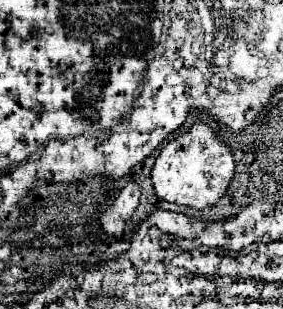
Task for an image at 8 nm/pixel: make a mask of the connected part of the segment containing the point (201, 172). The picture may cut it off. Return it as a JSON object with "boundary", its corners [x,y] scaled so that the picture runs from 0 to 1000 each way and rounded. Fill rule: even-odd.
{"boundary":[[[689,392],[668,424],[625,437],[569,482],[534,547],[534,579],[562,644],[717,676],[731,663],[760,663],[774,638],[795,631],[795,612],[823,573],[823,547],[823,482],[781,456],[739,398]]]}

